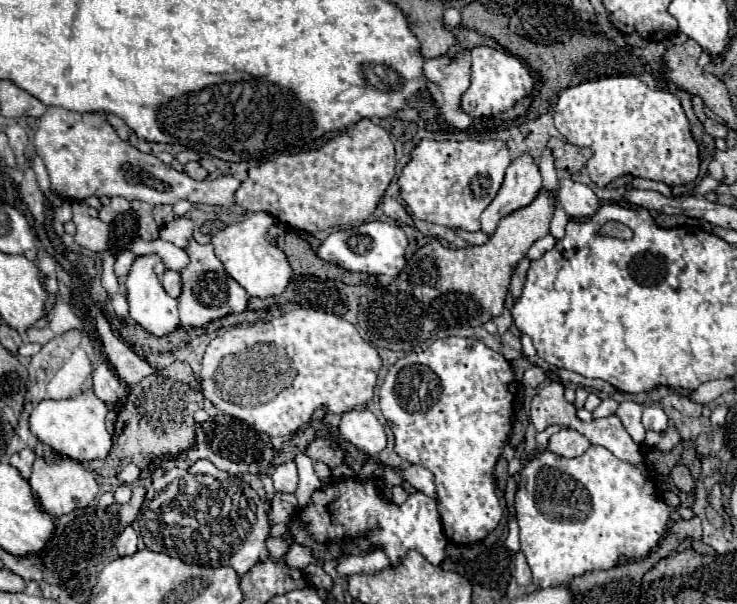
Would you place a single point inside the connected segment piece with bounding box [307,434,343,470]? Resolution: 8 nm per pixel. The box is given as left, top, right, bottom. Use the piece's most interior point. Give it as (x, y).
(321, 450)

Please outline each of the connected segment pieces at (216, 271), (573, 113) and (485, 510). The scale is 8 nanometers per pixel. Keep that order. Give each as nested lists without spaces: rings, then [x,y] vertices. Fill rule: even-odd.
[[[191,240],[191,244],[185,248],[189,254],[191,262],[189,266],[181,272],[183,278],[183,292],[179,296],[179,314],[181,314],[181,324],[183,328],[193,328],[193,326],[205,326],[207,322],[221,318],[225,314],[237,314],[247,308],[249,294],[223,270],[223,264],[219,258],[213,254],[211,244],[197,244]]]
[[[635,76],[599,78],[563,90],[555,104],[555,128],[569,144],[587,146],[593,150],[593,158],[587,162],[587,170],[591,182],[599,188],[607,186],[623,174],[665,182],[669,186],[693,184],[699,174],[699,148],[693,140],[691,124],[685,116],[681,100],[669,90],[649,88]]]
[[[445,338],[445,340],[437,340],[433,342],[427,350],[423,352],[415,352],[415,354],[409,354],[409,356],[403,356],[399,358],[387,372],[383,384],[381,384],[381,390],[379,390],[379,398],[381,398],[381,412],[395,436],[395,452],[411,462],[411,464],[423,464],[427,470],[433,472],[435,476],[435,490],[437,490],[437,510],[439,510],[439,516],[441,516],[441,522],[443,522],[443,530],[445,530],[445,536],[449,540],[453,540],[455,544],[475,544],[475,542],[481,542],[487,534],[491,534],[501,516],[503,516],[503,510],[501,510],[501,504],[499,504],[499,498],[495,496],[495,484],[493,484],[493,468],[495,468],[495,462],[503,450],[503,444],[507,440],[507,434],[511,430],[511,412],[513,412],[513,400],[515,400],[515,394],[511,390],[517,389],[517,383],[509,360],[505,360],[503,354],[491,350],[489,346],[485,346],[483,342],[479,342],[477,338]]]

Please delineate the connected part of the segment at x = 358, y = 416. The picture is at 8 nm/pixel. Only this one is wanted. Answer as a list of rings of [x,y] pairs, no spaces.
[[[353,410],[343,414],[337,436],[343,442],[353,444],[357,450],[369,456],[377,456],[387,444],[383,426],[377,422],[377,418],[369,410],[363,410],[363,412]]]

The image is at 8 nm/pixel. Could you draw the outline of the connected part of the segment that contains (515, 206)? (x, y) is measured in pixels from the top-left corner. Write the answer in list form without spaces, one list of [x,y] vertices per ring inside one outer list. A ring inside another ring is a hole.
[[[519,156],[507,168],[505,182],[495,200],[481,214],[481,230],[493,234],[503,216],[529,206],[541,192],[541,174],[531,156]]]

